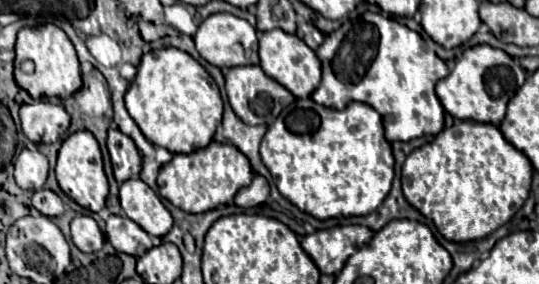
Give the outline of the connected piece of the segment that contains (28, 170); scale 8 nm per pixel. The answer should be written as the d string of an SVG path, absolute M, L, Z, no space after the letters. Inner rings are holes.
M23 149L17 157L17 185L21 189L37 191L45 185L49 175L49 161L39 151Z

